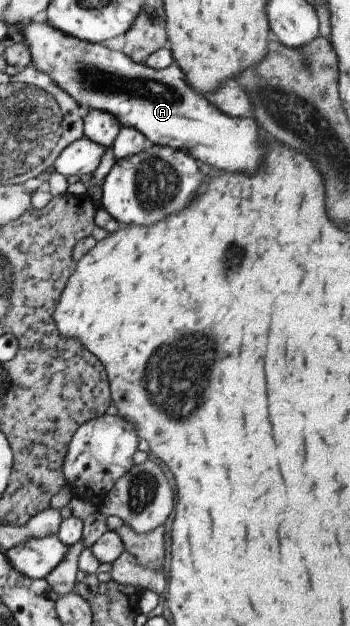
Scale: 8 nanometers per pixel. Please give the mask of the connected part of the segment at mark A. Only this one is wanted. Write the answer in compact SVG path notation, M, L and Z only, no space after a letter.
M32 20L23 25L23 35L31 50L32 65L35 69L50 75L59 88L70 94L79 106L86 106L89 110L109 112L119 120L121 126L142 131L142 134L154 145L170 146L170 148L185 151L189 155L194 154L200 162L208 160L208 164L220 170L234 170L234 172L248 172L248 174L258 170L264 150L258 142L254 118L228 118L221 113L209 104L205 96L194 92L186 75L176 62L168 68L156 70L148 65L135 63L122 51L115 51L100 43L86 42L64 34L47 22L37 23Z

